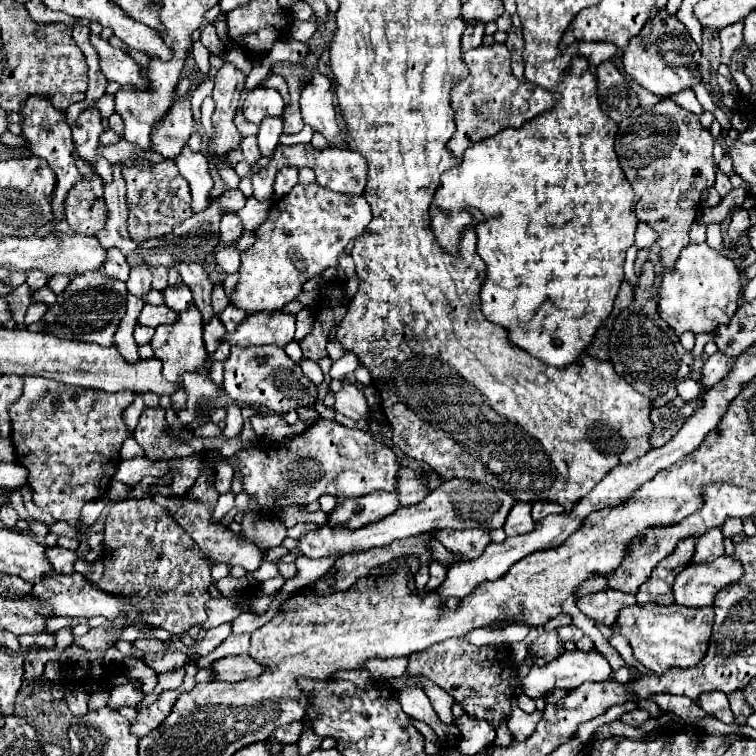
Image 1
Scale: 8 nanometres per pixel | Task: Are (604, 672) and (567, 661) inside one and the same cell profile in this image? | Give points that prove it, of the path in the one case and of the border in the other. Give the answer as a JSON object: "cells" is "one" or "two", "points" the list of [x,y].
{"cells":"one","points":[[568,666]]}

